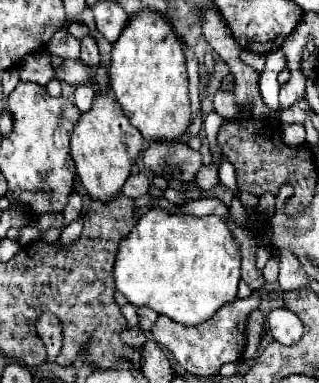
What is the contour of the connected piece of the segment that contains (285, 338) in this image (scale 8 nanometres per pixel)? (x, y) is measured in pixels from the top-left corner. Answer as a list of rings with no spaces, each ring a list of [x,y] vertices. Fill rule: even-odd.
[[[275,308],[267,316],[269,330],[273,338],[281,344],[297,344],[297,340],[303,336],[303,324],[301,320],[287,308]]]

